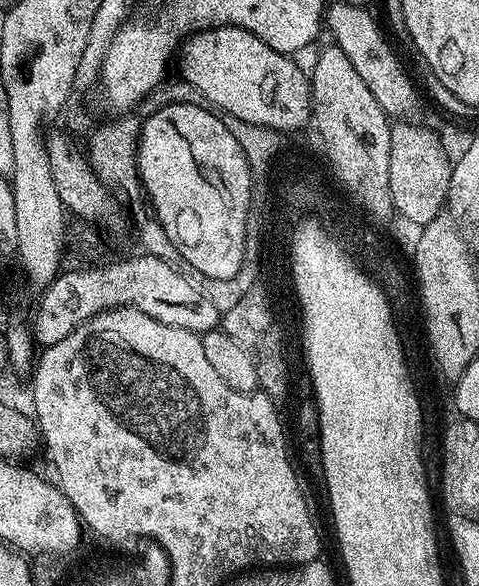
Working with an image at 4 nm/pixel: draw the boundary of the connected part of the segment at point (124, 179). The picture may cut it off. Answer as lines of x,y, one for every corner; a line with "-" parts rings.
138,120
136,122
106,122
99,127
97,125
88,138
90,146
88,145
86,150
87,157
97,178
109,187
112,196
124,204
126,200
142,244
141,249
165,262
177,263
180,260
179,252
155,216
154,205
147,195
142,178
139,176
137,146
140,131
142,131
142,122

